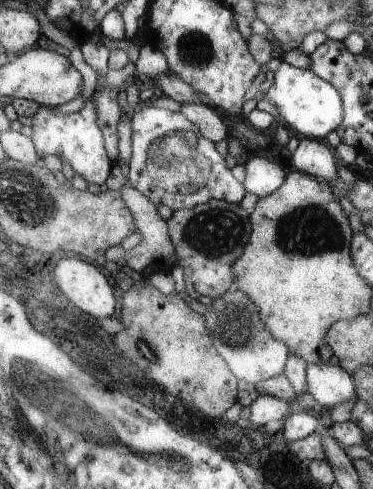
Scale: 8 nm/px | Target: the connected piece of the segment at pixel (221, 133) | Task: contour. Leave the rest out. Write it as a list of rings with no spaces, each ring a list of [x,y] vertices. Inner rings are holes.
[[[183,102],[179,111],[199,127],[208,140],[215,143],[228,137],[228,127],[222,117],[207,102]]]

